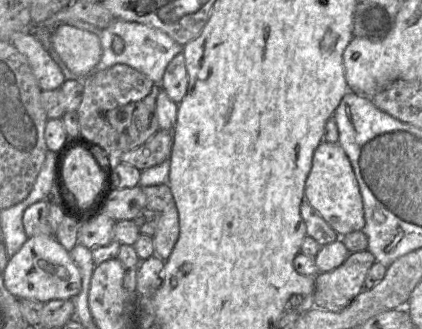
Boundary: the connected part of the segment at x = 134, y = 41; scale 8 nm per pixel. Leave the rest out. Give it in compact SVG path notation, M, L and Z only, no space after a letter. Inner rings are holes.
M77 19L67 21L65 24L89 31L99 37L102 46L102 57L95 68L96 71L108 69L116 64L126 64L142 72L155 83L161 84L167 65L176 55L183 53L184 46L174 41L168 34L142 23L114 20L104 29ZM116 37L124 41L124 49L120 53L116 53L112 48L113 40Z

